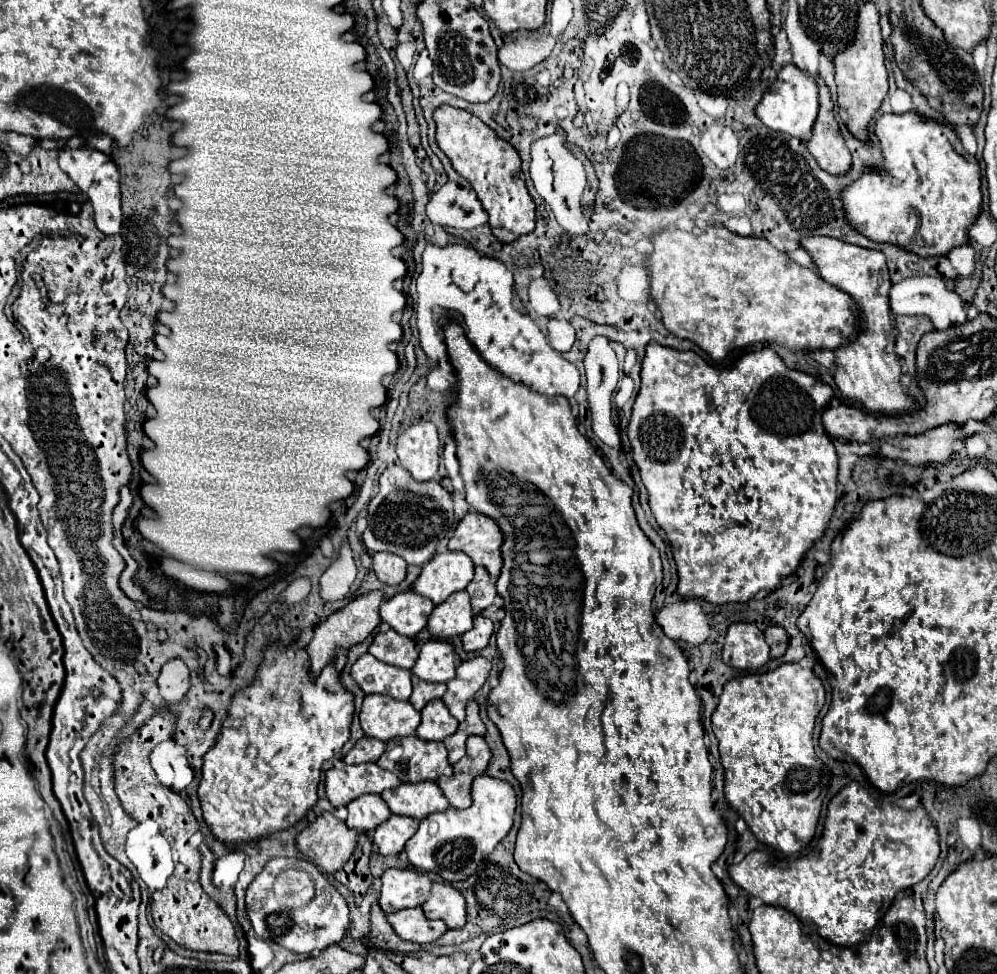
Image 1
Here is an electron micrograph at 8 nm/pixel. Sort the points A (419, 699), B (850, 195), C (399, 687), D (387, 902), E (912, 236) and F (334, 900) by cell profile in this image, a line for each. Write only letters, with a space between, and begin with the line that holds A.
A
B E
C
D
F

